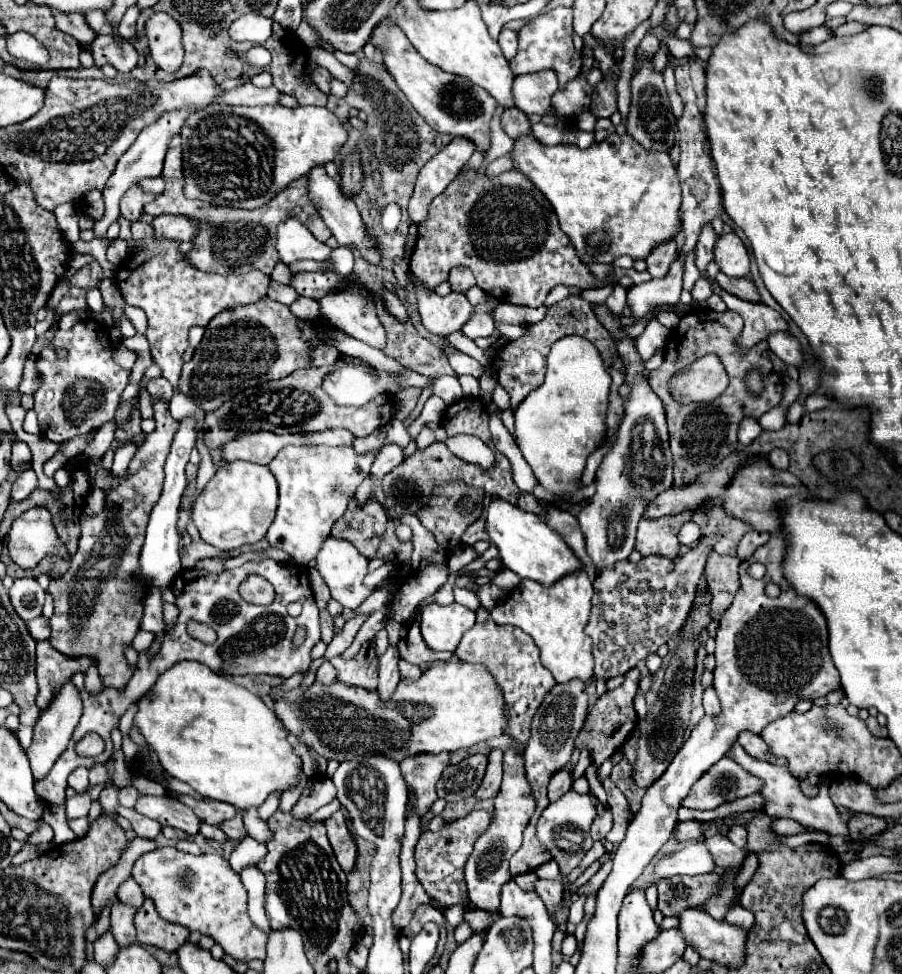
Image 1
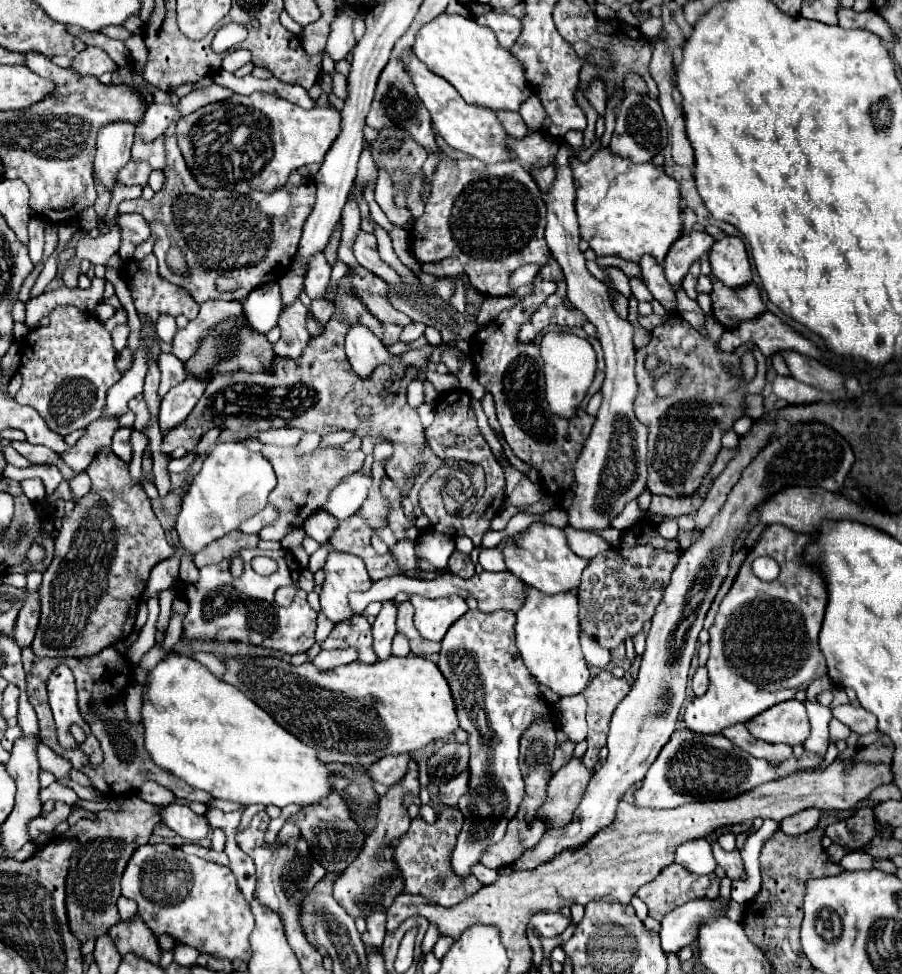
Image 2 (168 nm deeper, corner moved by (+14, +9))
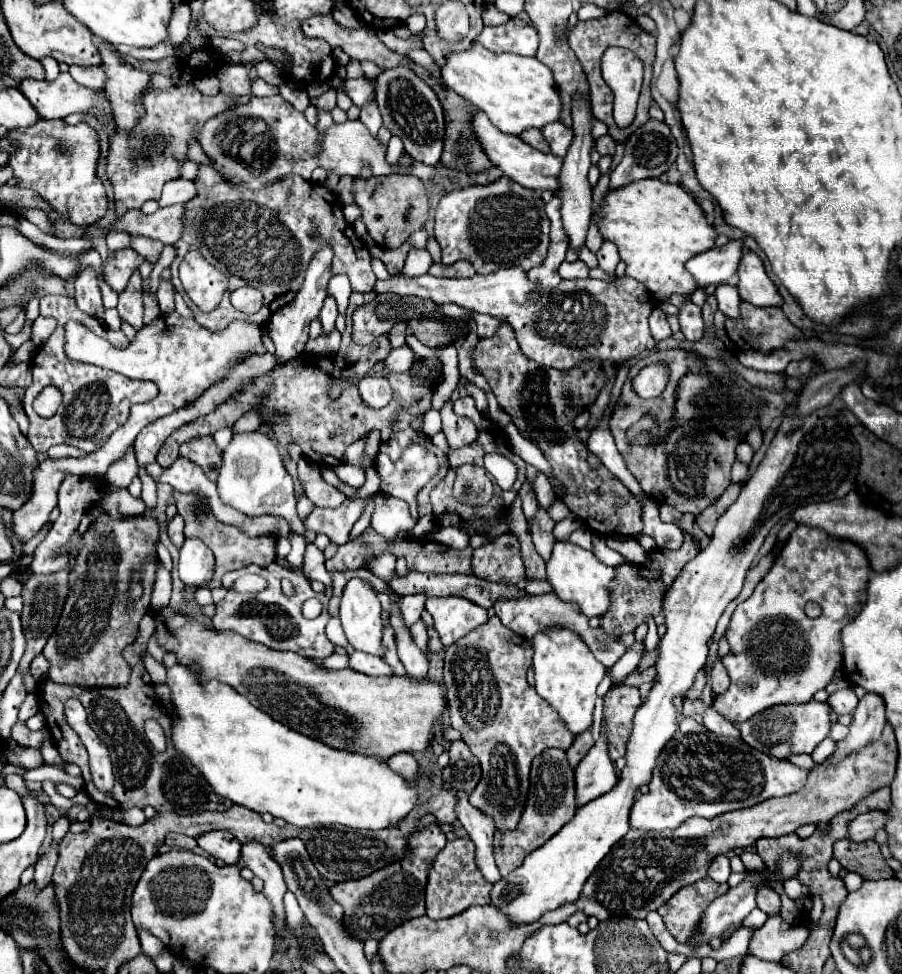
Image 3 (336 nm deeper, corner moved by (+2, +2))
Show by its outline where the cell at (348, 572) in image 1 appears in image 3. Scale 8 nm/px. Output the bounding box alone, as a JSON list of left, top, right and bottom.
[341,579,383,657]

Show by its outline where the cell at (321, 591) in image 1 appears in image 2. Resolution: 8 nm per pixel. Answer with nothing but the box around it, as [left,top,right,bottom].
[307,544,327,574]

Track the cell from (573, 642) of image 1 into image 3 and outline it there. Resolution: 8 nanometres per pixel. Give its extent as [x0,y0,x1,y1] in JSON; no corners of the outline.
[533,629,607,735]

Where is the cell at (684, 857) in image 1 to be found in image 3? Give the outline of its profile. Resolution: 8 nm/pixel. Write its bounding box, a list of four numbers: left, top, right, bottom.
[709,855,731,883]

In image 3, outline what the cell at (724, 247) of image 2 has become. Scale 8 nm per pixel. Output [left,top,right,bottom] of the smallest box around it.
[739,251,783,307]

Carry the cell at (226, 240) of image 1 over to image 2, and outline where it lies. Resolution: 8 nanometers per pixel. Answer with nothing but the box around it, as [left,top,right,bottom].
[119,136,315,304]

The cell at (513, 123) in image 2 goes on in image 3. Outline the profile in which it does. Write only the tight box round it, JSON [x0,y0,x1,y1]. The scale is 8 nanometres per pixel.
[521,129,551,153]

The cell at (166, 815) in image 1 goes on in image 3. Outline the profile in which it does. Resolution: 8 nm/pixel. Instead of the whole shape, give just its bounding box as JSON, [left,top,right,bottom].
[197,831,241,865]

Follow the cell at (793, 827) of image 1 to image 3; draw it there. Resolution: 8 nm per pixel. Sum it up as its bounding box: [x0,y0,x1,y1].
[757,885,781,917]

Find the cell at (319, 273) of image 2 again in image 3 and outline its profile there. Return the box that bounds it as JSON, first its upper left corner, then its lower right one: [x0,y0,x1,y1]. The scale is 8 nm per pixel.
[321,299,337,335]

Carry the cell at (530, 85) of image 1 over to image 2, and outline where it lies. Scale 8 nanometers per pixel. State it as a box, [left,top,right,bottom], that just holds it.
[519,94,545,130]

